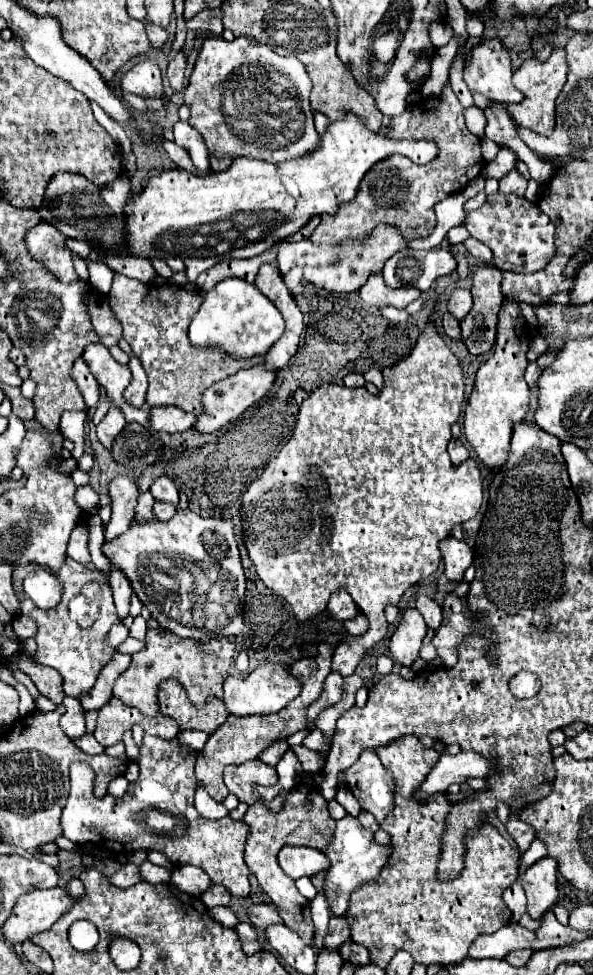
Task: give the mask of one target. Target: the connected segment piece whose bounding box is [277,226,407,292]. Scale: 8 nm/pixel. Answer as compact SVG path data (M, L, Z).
M377 226L371 234L371 238L365 242L365 246L351 244L351 246L329 246L329 244L313 244L311 240L301 242L287 242L283 240L279 244L277 252L277 266L281 272L287 272L291 268L299 268L303 272L303 278L319 288L325 288L329 292L353 292L359 290L369 274L381 272L383 264L399 250L407 248L407 240L401 236L401 232L393 226Z

